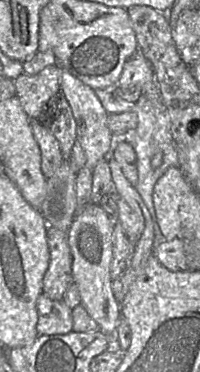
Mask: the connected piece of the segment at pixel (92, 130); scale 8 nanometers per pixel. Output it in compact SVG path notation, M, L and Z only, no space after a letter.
M62 69L60 92L71 107L77 124L77 140L86 154L86 167L92 170L101 160L106 160L116 143L116 137L108 127L109 114L97 97L95 90L84 84L80 79Z

